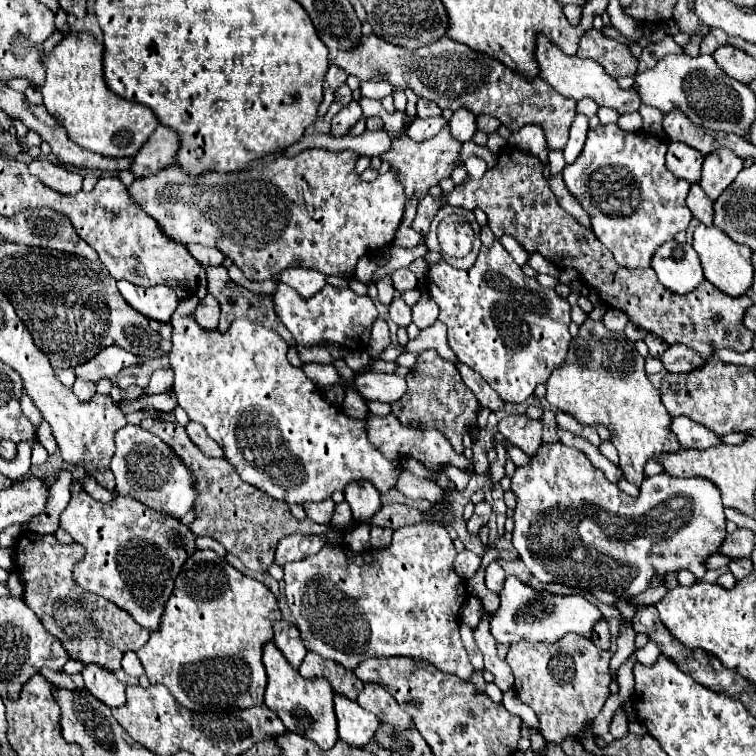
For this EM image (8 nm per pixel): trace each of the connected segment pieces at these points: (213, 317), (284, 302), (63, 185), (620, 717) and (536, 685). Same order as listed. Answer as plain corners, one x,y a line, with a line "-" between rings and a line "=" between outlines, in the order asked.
208,294
204,300
200,300
198,308
194,310
194,320
204,330
216,330
218,316
220,316
220,304
216,302
216,298
212,298
212,294
=
280,284
274,292
274,306
280,320
292,332
298,344
338,344
346,350
362,352
368,348
370,330
378,318
378,310
368,296
358,296
350,288
334,288
326,284
312,298
302,298
294,288
=
32,160
28,164
30,174
34,174
48,188
62,194
76,194
82,190
82,174
56,166
48,160
=
618,710
612,718
612,724
610,724
610,734
616,736
616,738
624,738
628,734
628,722
626,722
626,716
622,710
=
566,634
558,642
516,642
510,646
506,662
514,672
514,690
524,704
528,704
538,716
538,730
546,742
560,744
568,736
578,736
586,722
594,720
610,696
610,658
612,652
598,650
592,640
578,634

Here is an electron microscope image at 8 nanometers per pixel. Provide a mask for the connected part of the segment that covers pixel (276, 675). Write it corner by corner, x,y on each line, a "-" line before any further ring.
268,642
264,646
264,666
268,674
268,686
264,692
264,704
272,708
278,718
284,722
286,730
302,734
304,738
310,738
316,742
322,750
330,748
338,740
338,730
336,730
336,714
334,714
334,690
324,678
316,680
306,680
302,678
282,656
282,652
276,650
274,642

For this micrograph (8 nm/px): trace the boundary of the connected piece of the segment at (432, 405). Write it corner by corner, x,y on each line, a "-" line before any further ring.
426,350
418,356
412,370
406,374
408,390
406,394
392,402
392,414
402,422
410,426
418,426
422,422
424,426
438,428
452,444
454,450
462,454
462,438
470,432
470,426
478,426
478,410
480,402
472,394
472,390
462,382
456,366
436,354
436,350

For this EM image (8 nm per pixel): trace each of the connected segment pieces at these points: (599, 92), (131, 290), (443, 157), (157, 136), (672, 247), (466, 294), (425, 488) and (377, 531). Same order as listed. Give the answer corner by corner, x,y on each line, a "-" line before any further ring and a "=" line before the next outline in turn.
538,36
536,40
536,60
540,64
540,78
546,80
558,94
574,100
590,98
598,106
608,106
618,114
636,112
640,108
640,98
632,90
622,90
618,82
604,72
604,68
594,60
582,60
578,56
566,56
558,46
554,46
546,36
=
120,280
118,290
134,310
138,310
140,314
144,314
152,320
158,320
158,322
168,322
180,302
178,296
174,294
174,290
168,286
140,288
126,280
=
444,126
434,138
426,140
426,142
410,142
408,134
402,132
402,138
392,142
392,150
382,154
382,160
388,160
392,168
396,168
400,172
400,180
404,184
404,190
406,190
406,196
410,194
416,194
418,200
424,198
428,194
428,190
432,186
438,186
438,182
442,178
450,178
452,170
460,164
458,160
458,152
460,152
462,144
458,140
452,138
448,126
=
158,126
154,134
146,140
146,146
142,146
142,150
138,150
138,154
132,158
130,172
136,178
152,176
164,166
174,164
176,150
178,150
176,132
166,126
=
666,242
654,252
652,268
658,280
676,294
686,294
704,282
700,258
690,244
=
494,240
492,246
480,248
478,258
470,270
456,270
444,258
430,266
428,294
440,306
438,320
448,328
448,344
456,358
478,370
504,402
526,402
532,396
536,384
546,382
554,368
566,360
568,344
572,340
568,332
568,324
572,322
568,300
560,298
554,288
540,286
536,278
528,278
498,240
=
404,470
396,482
396,488
410,500
430,500
430,504
436,504
444,498
445,493
438,484
430,484
430,480
418,478
414,474
410,474
408,470
=
372,526
372,530
370,530
370,544
372,544
372,548
376,548
376,550
382,548
380,544
390,544
390,530
382,530
382,528

